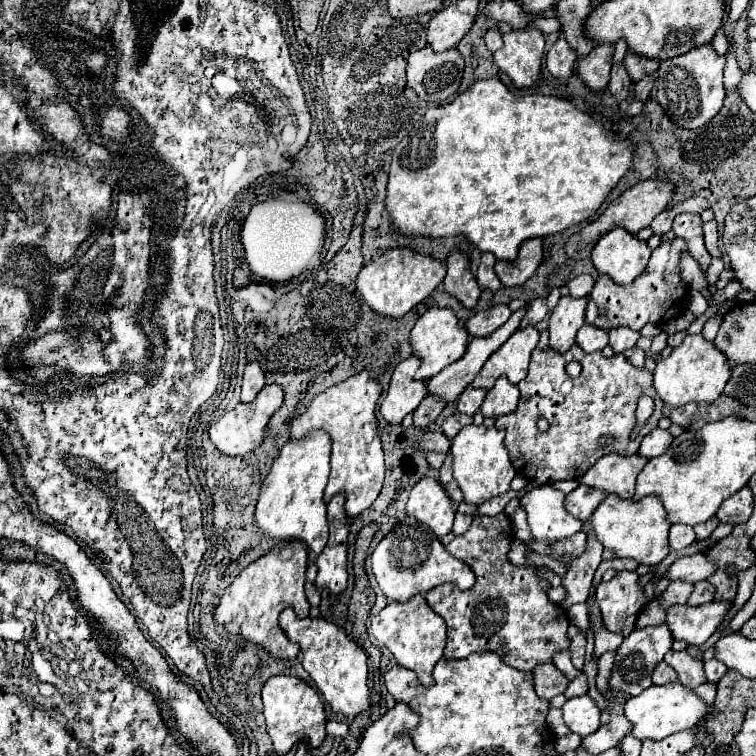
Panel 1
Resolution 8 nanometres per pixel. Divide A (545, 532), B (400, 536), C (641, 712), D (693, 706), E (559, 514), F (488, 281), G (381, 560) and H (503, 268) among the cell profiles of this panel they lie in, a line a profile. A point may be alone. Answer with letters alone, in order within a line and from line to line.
A E
B G
C D
F
H

